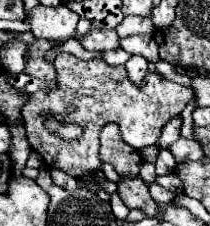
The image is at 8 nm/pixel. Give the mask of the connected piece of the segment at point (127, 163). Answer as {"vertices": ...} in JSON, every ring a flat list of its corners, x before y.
{"vertices":[[107,124,101,130,99,156,103,162,109,162,119,176,137,176,139,166,143,162,141,154,119,138,119,126,117,124]]}

